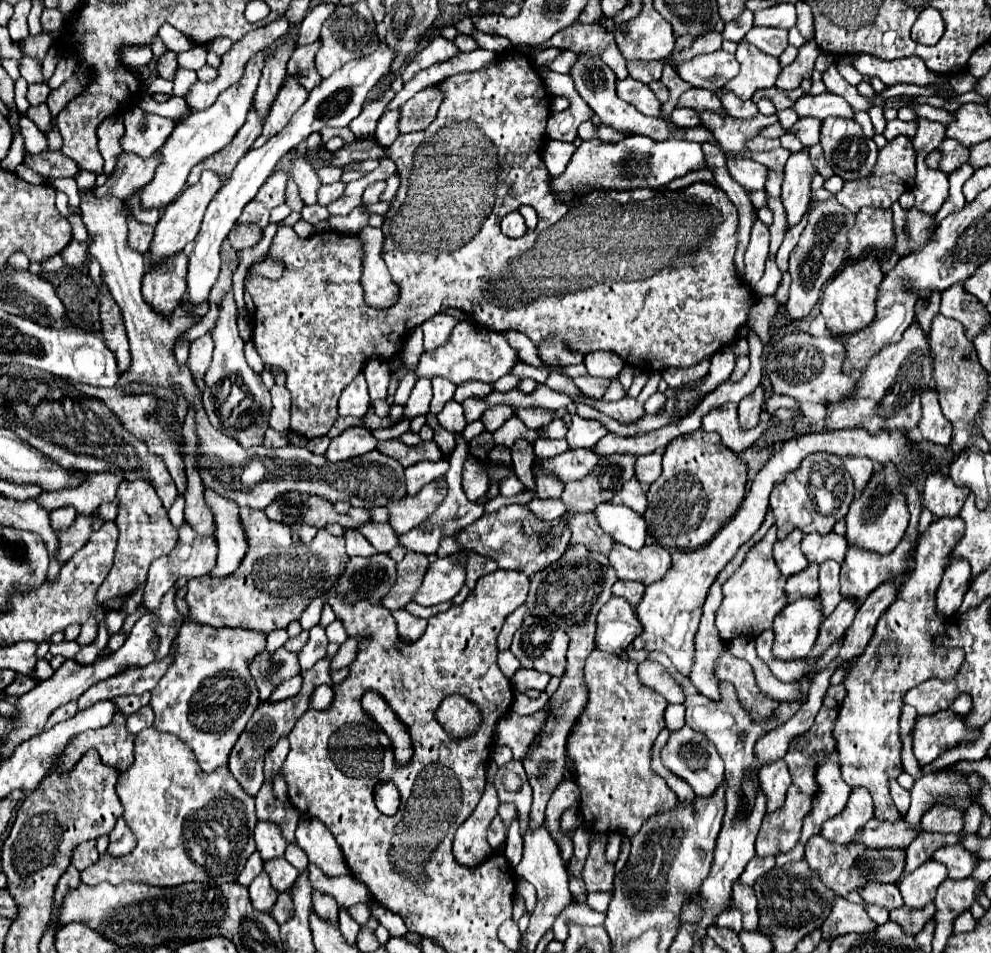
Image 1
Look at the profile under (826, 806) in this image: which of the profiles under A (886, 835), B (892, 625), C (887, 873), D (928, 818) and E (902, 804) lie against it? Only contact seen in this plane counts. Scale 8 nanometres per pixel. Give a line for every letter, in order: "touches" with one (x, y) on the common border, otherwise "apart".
A: apart
B: touches (840, 770)
C: touches (810, 837)
D: apart
E: apart

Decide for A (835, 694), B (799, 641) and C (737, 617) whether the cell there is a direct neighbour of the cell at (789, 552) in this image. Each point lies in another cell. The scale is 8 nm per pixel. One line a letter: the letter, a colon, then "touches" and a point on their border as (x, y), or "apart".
A: apart
B: apart
C: touches (775, 562)

